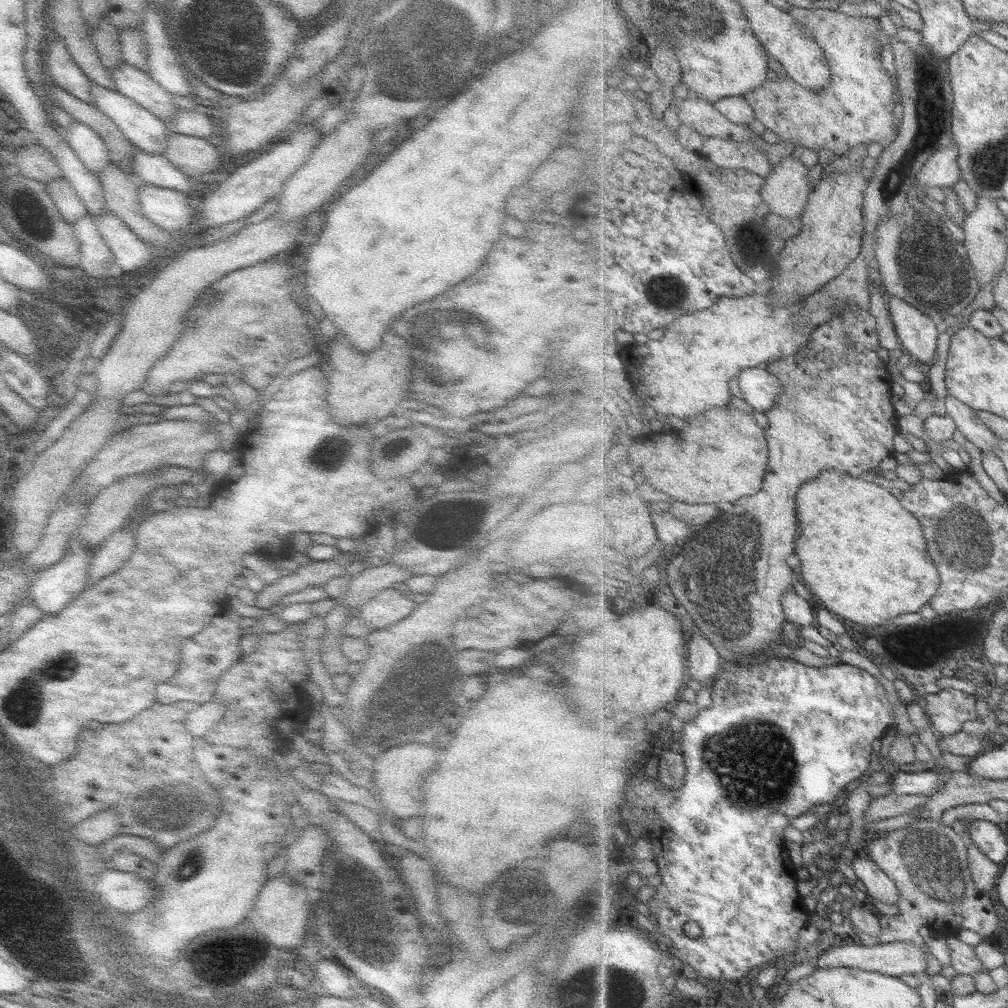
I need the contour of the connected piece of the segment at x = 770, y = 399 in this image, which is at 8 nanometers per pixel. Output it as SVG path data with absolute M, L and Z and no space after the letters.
M765 367L747 368L738 380L744 400L765 414L777 406L785 391L782 381Z

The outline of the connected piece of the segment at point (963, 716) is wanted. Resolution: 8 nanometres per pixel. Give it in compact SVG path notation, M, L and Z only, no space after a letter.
M950 688L936 695L923 694L923 705L932 730L952 736L963 732L966 722L979 721L978 696Z

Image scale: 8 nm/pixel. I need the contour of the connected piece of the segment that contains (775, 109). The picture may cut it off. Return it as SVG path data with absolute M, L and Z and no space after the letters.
M795 6L789 13L814 37L814 42L818 42L826 51L833 68L833 83L825 90L812 90L802 86L789 75L776 81L769 80L764 86L744 96L755 108L758 122L762 122L766 130L778 134L782 142L790 140L796 146L810 148L816 153L826 148L839 156L846 156L850 148L862 144L869 145L875 151L891 145L899 137L894 118L896 106L892 100L896 84L882 62L882 48L879 43L879 32L882 28L879 18L854 18L838 10L815 10L810 6Z

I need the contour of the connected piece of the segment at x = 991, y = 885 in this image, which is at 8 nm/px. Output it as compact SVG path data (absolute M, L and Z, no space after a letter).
M965 832L963 837L966 838L970 848L969 865L977 887L984 894L994 894L1003 865L994 862L978 845L974 844L972 834Z

